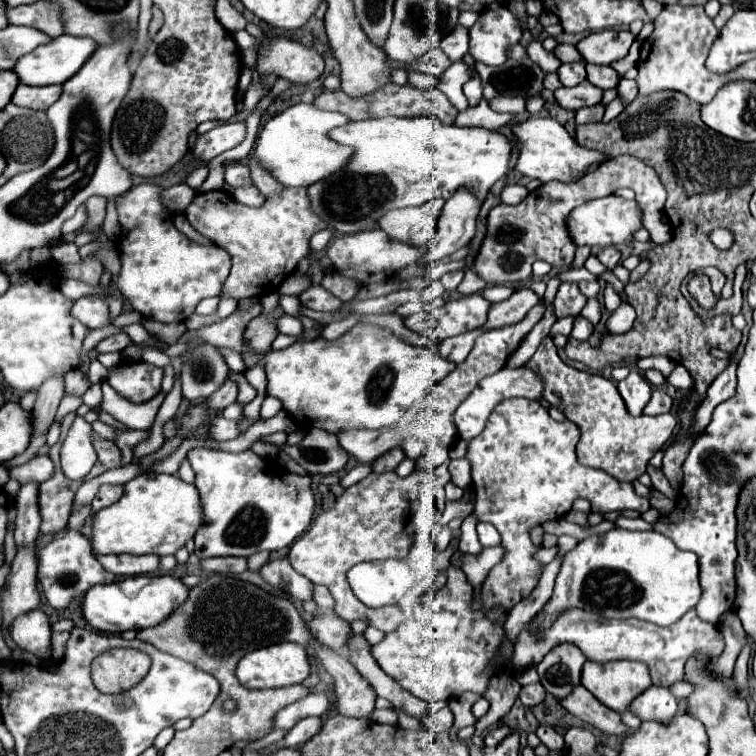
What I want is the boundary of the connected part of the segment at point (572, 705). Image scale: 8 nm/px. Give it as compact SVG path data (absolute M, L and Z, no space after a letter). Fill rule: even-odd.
M578 685L564 701L562 705L576 715L578 719L582 719L584 723L596 727L602 733L608 735L616 735L616 737L626 737L628 735L628 727L622 723L622 717L618 713L614 713L612 709L608 709L606 705L602 705L588 689L584 689L582 685Z

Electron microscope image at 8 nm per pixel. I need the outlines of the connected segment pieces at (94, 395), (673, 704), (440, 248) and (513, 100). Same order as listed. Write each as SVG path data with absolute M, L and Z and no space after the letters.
M90 385L90 389L82 396L82 401L86 405L99 405L102 401L100 385Z
M652 685L630 703L628 711L636 713L642 721L658 721L662 725L668 725L678 713L678 701L670 689Z
M458 189L458 193L454 193L454 197L450 197L442 209L438 233L430 241L424 261L440 261L442 257L448 257L460 247L468 245L468 241L474 237L476 217L482 203L484 199L474 197L470 189Z
M496 97L490 101L490 107L498 113L512 113L516 117L526 115L526 101L522 97Z

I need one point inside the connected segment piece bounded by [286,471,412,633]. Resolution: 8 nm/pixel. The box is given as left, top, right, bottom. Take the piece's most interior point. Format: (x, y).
(367, 522)

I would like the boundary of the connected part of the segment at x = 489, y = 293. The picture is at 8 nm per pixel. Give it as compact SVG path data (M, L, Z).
M488 285L488 287L482 291L482 297L484 297L486 301L490 301L490 303L496 303L496 301L508 299L512 293L514 293L514 289L508 287L508 285Z

